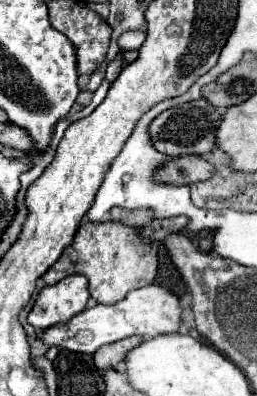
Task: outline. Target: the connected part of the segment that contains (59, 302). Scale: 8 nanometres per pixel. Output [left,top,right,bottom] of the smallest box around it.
[27,275,87,329]

